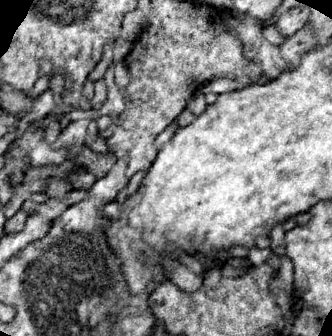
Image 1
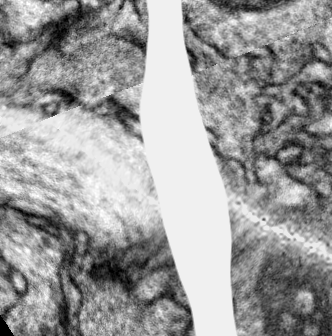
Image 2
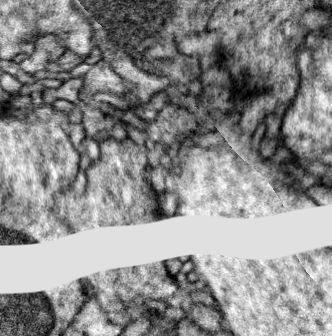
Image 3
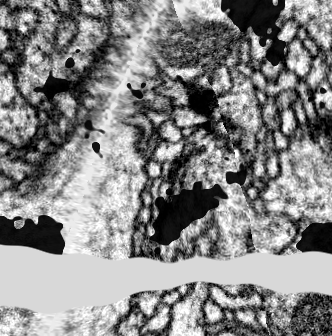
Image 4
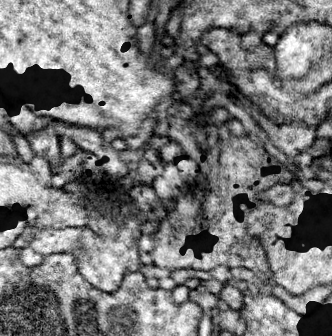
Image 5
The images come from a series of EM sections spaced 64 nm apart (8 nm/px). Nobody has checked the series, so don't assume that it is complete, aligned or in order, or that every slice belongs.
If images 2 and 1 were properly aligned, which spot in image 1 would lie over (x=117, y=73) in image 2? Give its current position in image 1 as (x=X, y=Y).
(x=154, y=72)

